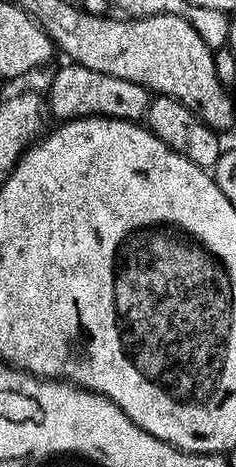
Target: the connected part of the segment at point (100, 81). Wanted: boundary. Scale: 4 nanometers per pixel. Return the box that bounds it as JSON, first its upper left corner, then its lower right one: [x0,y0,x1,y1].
[47,62,151,122]

